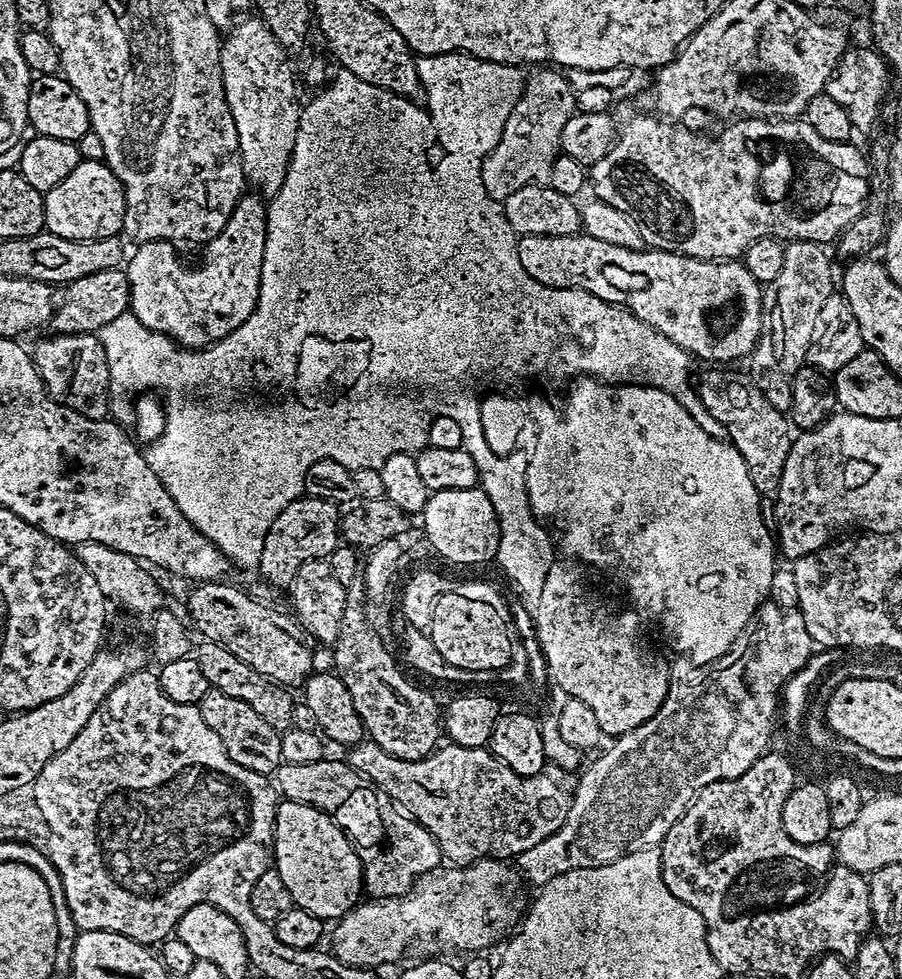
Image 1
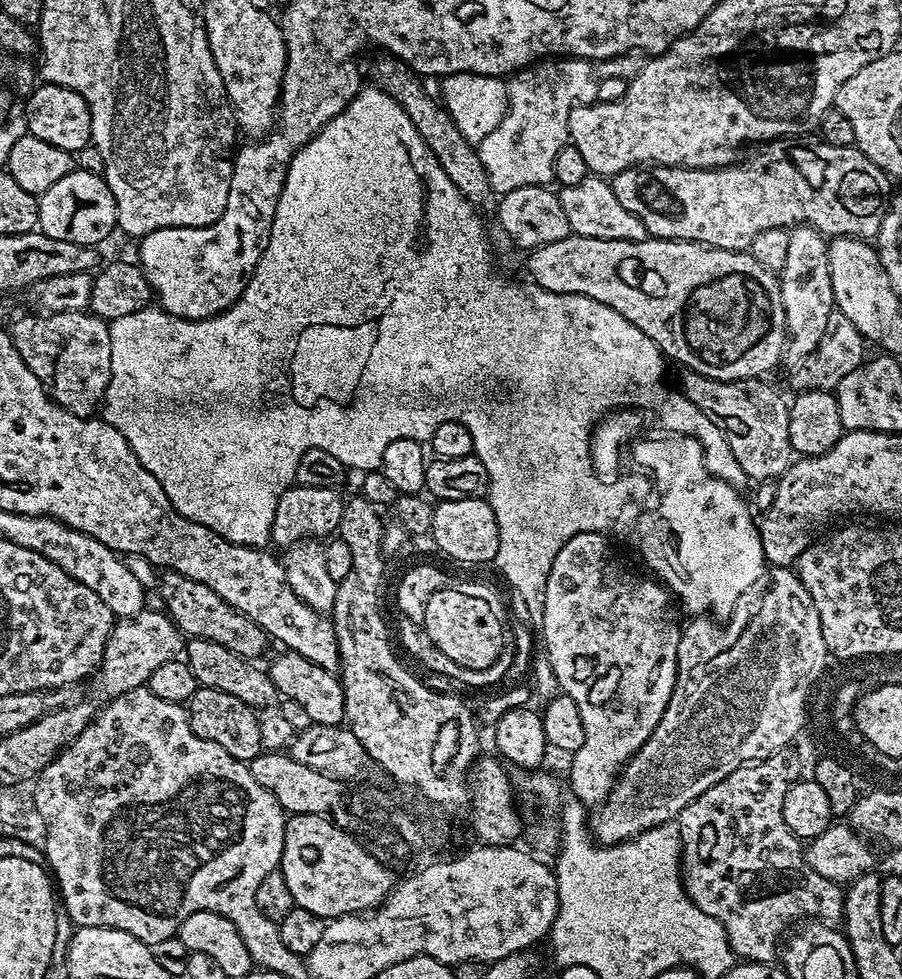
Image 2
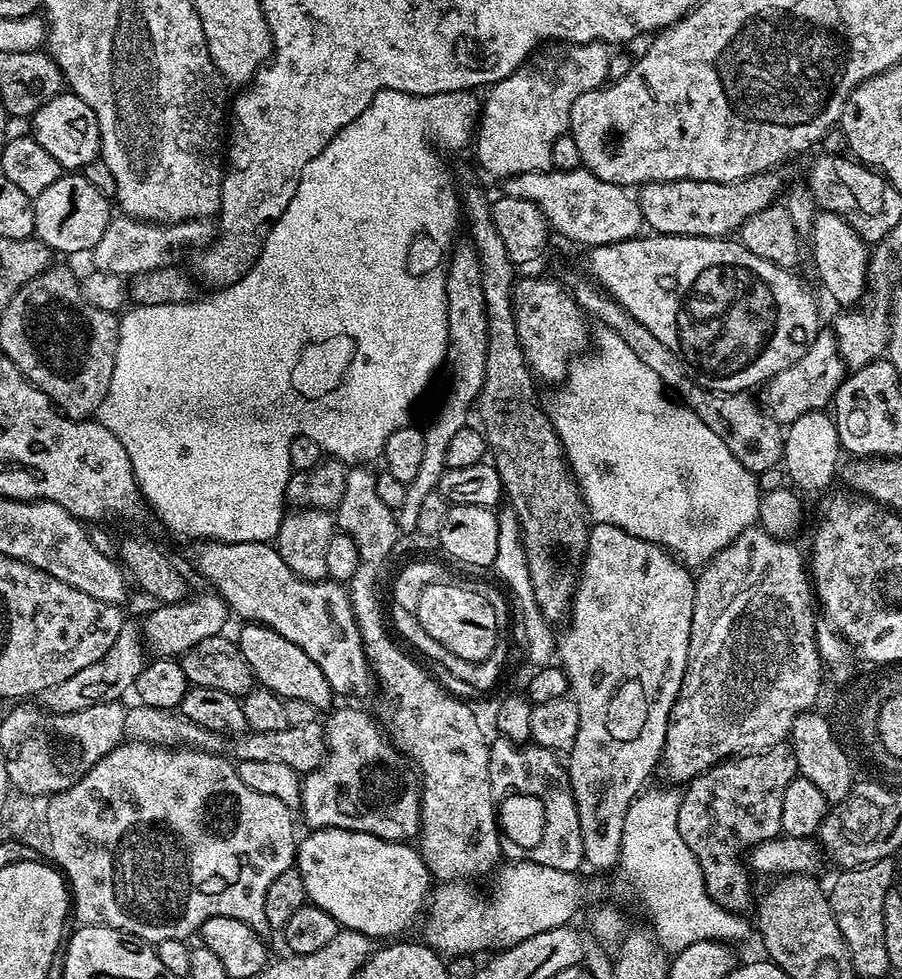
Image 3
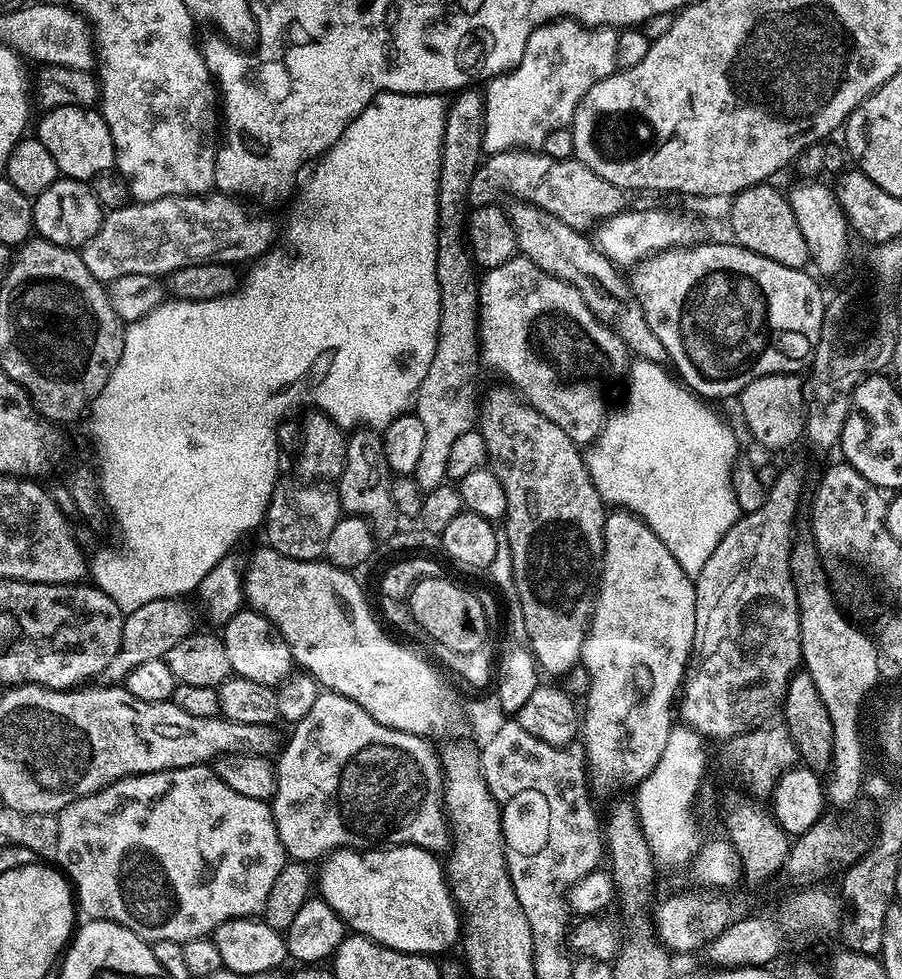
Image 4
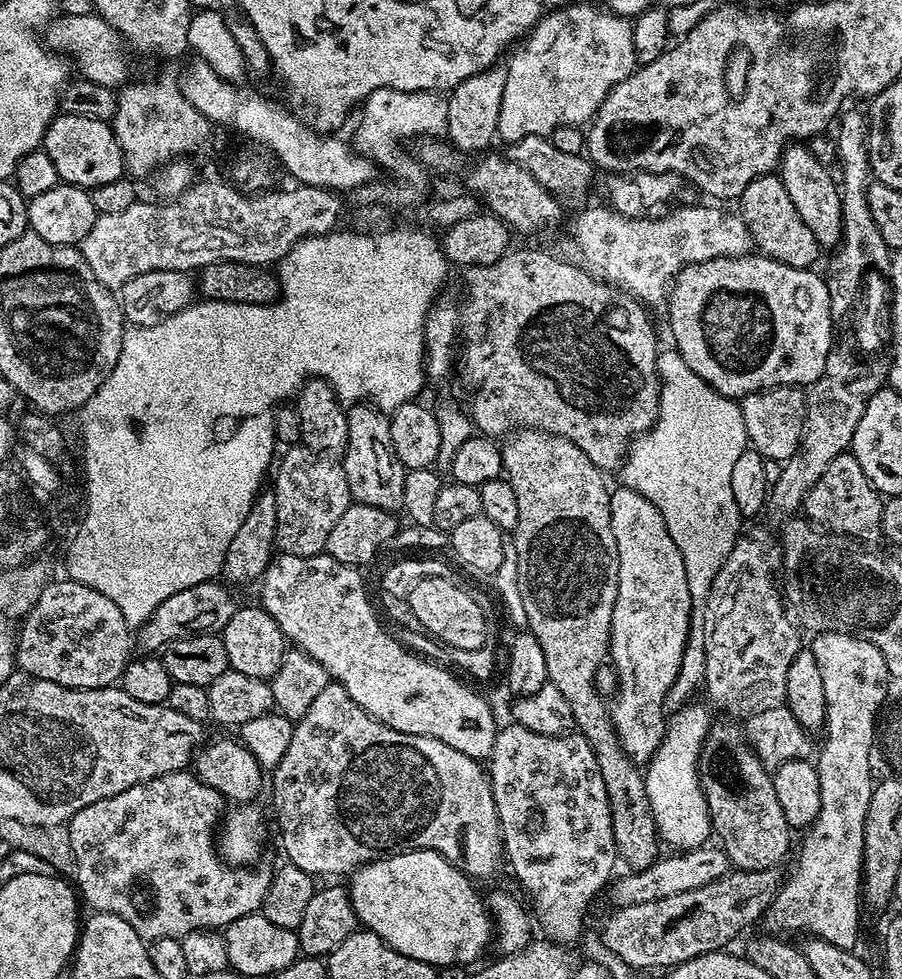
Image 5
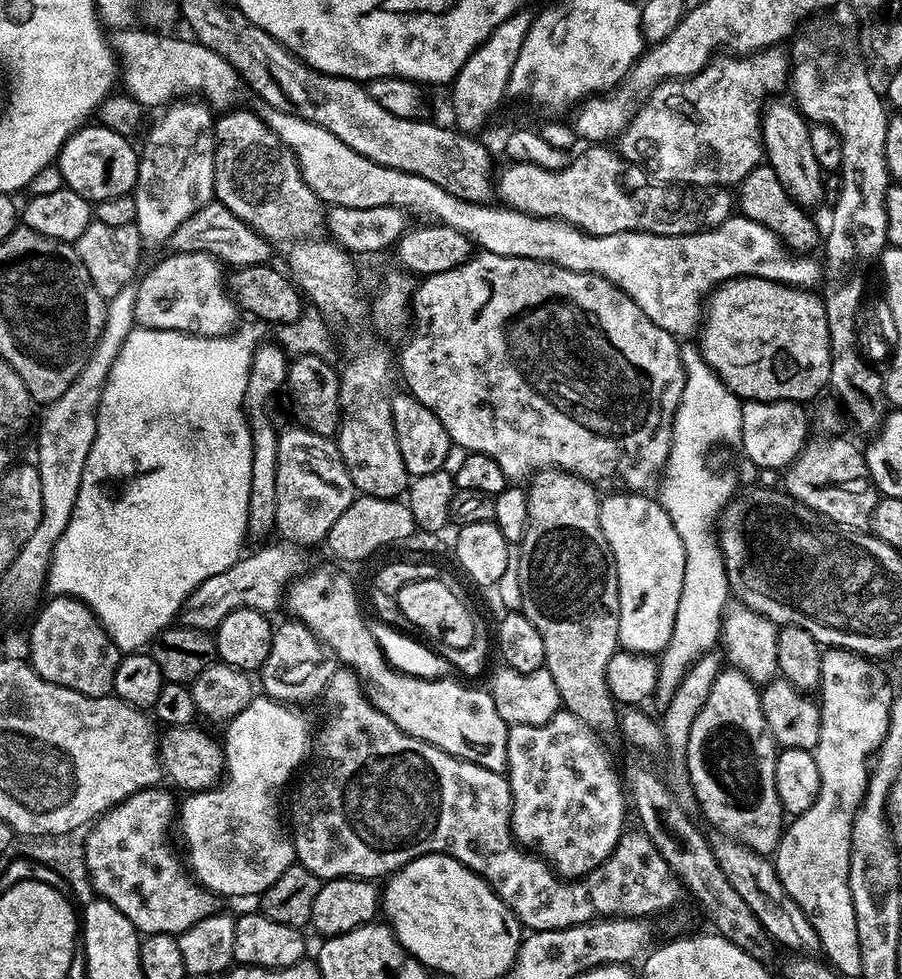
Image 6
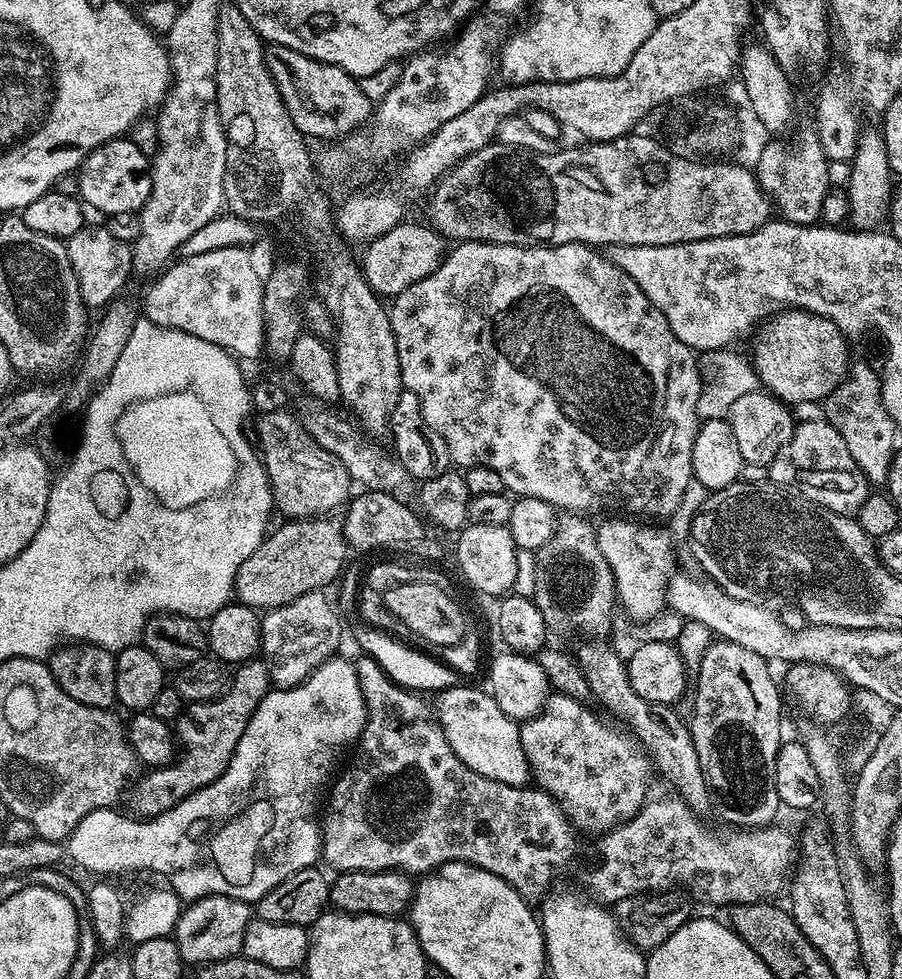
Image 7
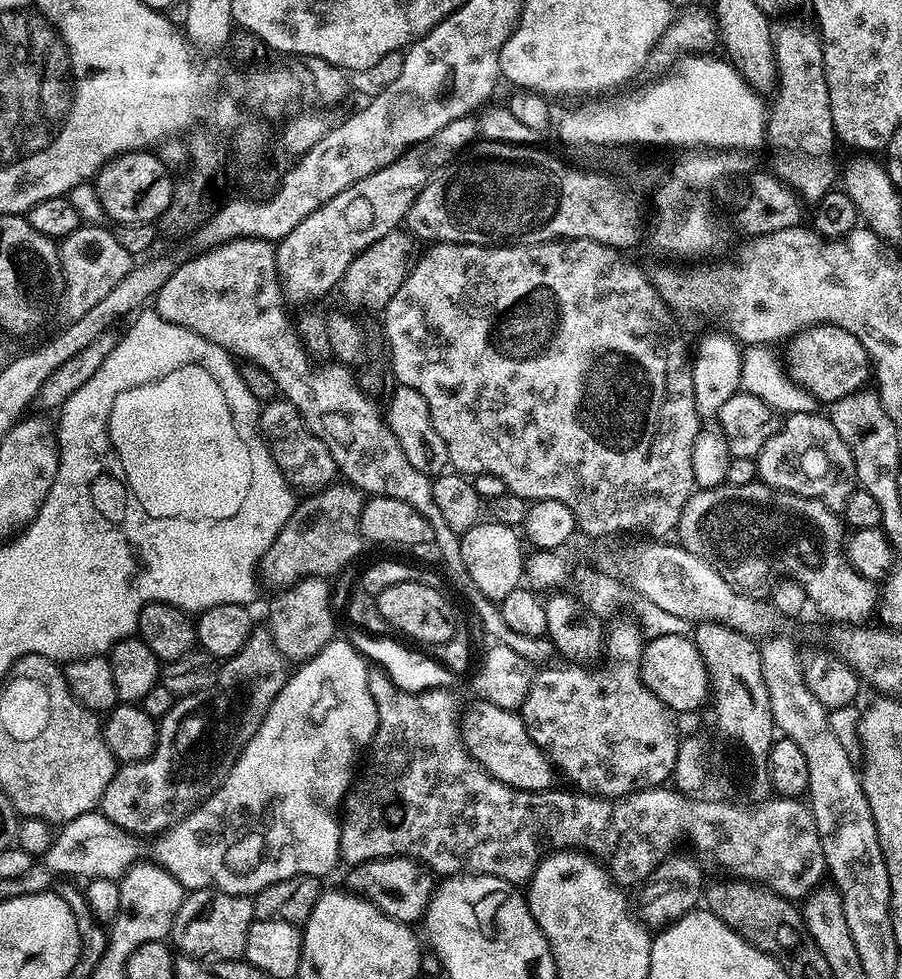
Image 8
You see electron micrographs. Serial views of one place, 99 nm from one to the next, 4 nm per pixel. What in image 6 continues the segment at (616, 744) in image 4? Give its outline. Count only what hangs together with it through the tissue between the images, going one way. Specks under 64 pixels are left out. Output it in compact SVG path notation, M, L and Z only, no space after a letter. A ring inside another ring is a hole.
M608 492L600 501L600 525L602 534L606 534L608 549L612 552L612 560L616 564L618 578L618 638L619 647L626 652L640 652L643 656L655 657L664 651L666 642L670 642L670 634L674 634L674 618L678 618L678 598L682 598L682 582L686 574L686 550L682 546L682 538L678 538L678 530L674 530L674 522L670 522L670 514L660 504L659 499L639 492Z

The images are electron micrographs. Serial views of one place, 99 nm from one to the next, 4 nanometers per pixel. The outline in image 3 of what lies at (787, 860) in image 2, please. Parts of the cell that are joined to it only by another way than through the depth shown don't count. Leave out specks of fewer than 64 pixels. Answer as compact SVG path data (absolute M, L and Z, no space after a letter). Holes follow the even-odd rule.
M783 743L775 748L756 750L751 754L724 760L714 765L709 772L695 776L683 789L678 810L678 834L682 834L682 842L686 842L686 846L690 846L696 856L710 898L728 912L747 913L748 903L749 908L753 903L752 888L748 885L750 872L747 867L739 868L740 855L743 857L756 844L781 835L782 794L786 794L786 786L790 786L797 775L796 756L791 747Z

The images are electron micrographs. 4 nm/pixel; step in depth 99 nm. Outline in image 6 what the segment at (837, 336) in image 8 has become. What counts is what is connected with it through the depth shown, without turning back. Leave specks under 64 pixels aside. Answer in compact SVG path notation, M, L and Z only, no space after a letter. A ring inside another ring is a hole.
M739 276L718 285L717 288L708 293L706 303L702 308L702 323L698 329L698 347L700 357L714 369L718 378L722 378L724 384L744 402L749 400L809 402L808 400L814 399L823 388L826 388L830 378L830 366L832 365L832 359L830 358L830 326L826 322L823 299L815 291L807 288L793 288L790 284L779 284L777 280L767 280L761 276Z

